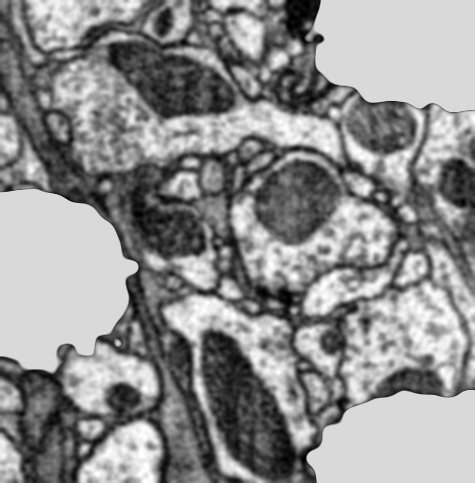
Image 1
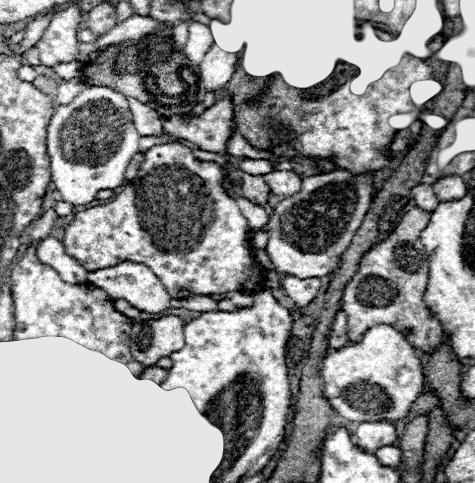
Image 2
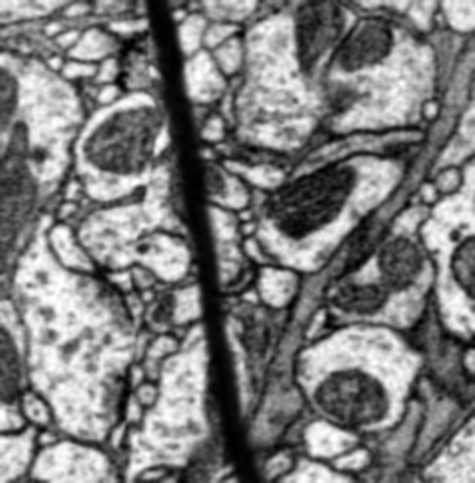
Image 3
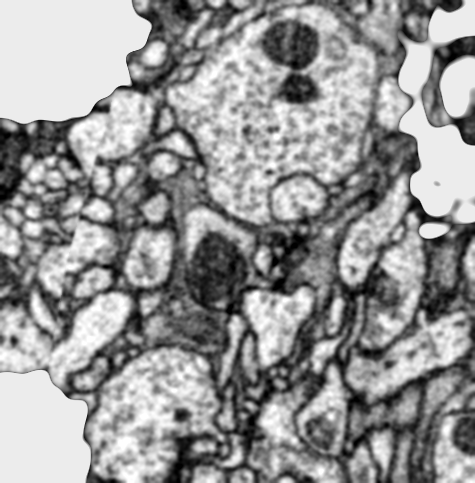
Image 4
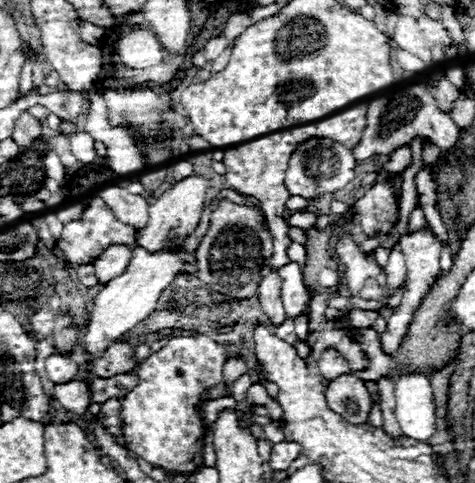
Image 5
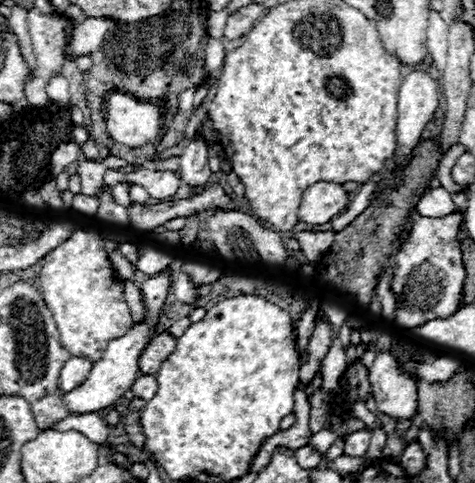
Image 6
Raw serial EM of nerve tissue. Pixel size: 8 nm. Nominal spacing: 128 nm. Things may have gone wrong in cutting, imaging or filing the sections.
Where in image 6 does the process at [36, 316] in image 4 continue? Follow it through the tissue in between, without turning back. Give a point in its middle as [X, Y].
[135, 297]

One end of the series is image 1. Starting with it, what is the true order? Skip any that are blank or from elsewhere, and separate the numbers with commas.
1, 2, 3, 6, 4, 5

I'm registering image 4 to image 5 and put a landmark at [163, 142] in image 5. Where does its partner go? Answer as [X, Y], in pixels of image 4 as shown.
[141, 133]

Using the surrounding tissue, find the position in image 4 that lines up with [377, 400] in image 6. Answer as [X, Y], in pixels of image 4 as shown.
[309, 444]

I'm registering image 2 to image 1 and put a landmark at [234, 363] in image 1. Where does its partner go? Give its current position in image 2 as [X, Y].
[240, 363]

